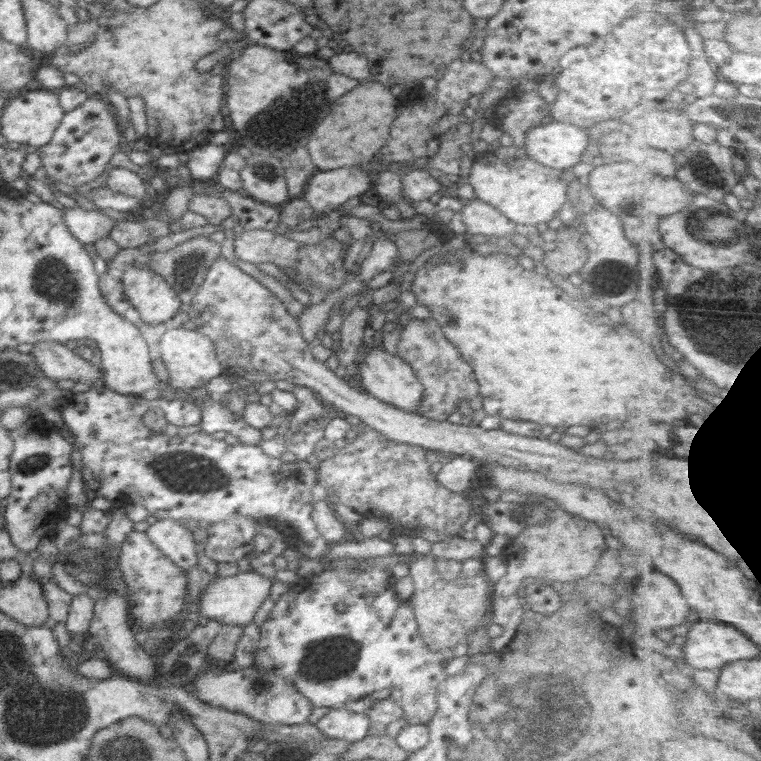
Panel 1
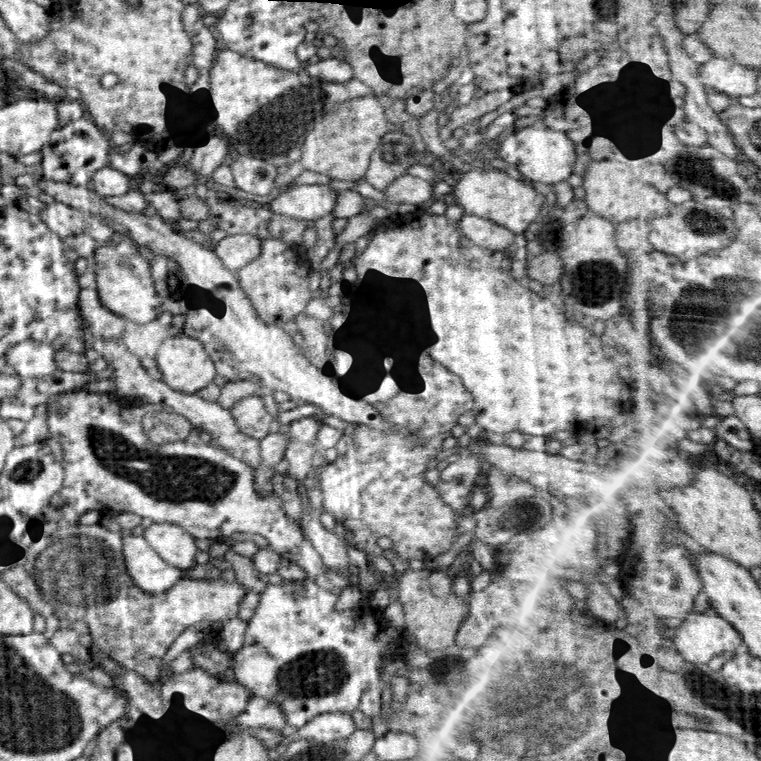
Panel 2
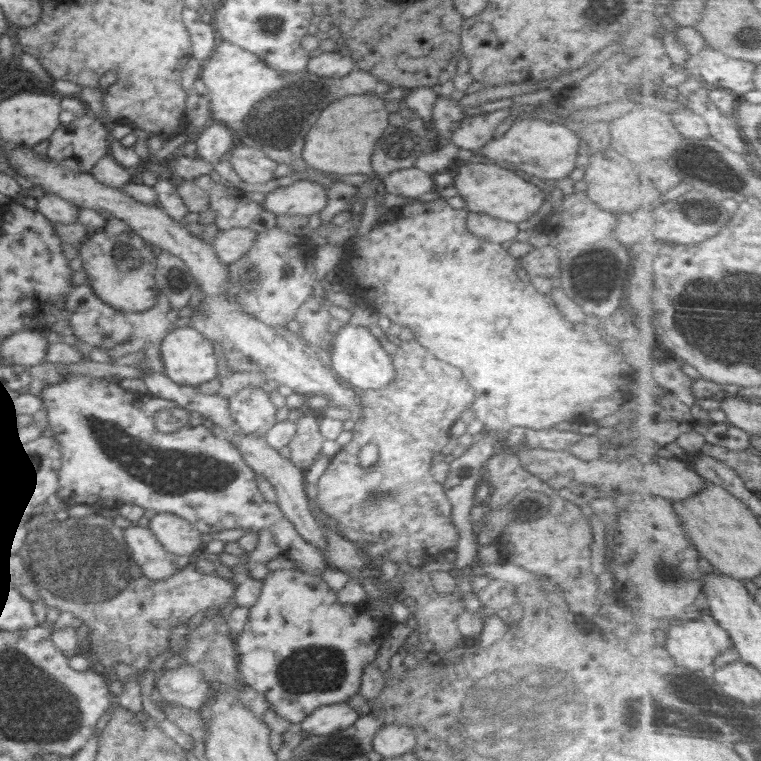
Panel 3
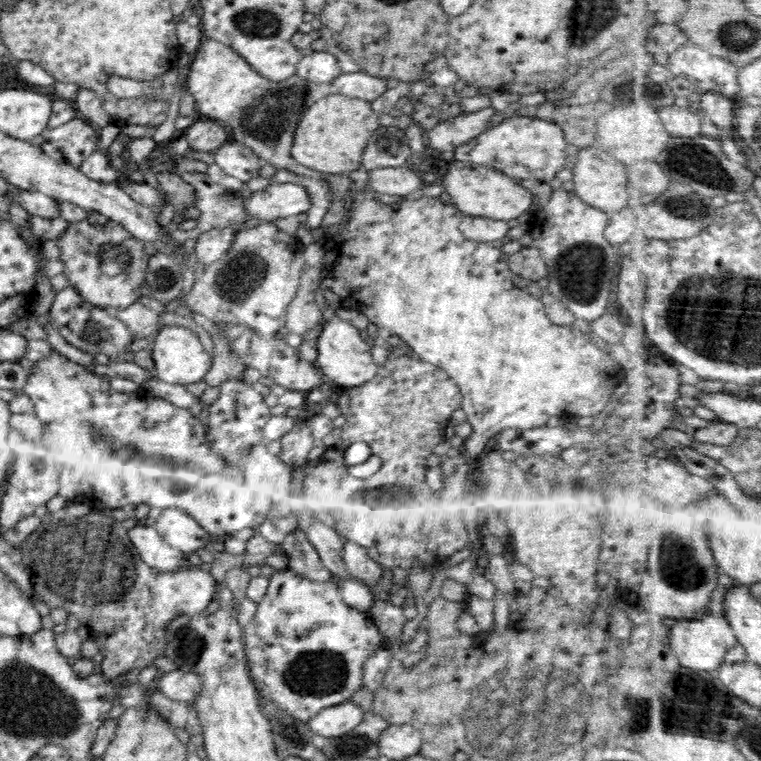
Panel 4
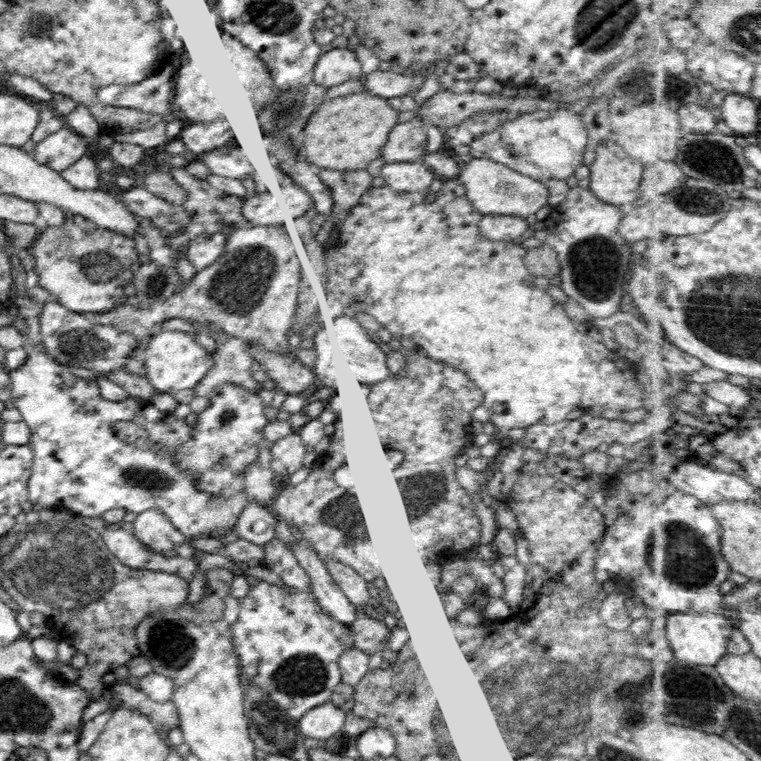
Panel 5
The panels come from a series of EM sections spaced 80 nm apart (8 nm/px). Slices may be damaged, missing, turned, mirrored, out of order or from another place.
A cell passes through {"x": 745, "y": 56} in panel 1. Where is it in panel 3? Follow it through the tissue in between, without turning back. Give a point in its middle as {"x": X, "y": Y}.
{"x": 720, "y": 72}

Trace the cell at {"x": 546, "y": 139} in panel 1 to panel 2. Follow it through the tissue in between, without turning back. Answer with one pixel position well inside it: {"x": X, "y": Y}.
{"x": 545, "y": 156}

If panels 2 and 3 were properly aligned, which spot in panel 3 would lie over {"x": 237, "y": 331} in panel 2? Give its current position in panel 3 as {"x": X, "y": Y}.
{"x": 241, "y": 324}

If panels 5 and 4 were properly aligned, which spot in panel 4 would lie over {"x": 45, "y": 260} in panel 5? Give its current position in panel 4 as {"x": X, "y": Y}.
{"x": 58, "y": 251}

